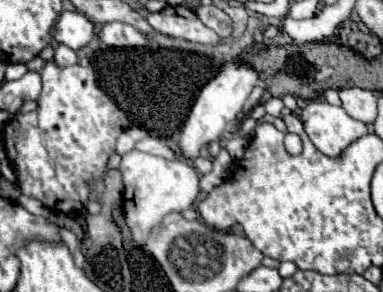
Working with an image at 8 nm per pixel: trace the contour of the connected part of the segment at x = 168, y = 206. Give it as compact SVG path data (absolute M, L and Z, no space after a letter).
M133 149L121 157L119 171L123 175L123 185L125 185L123 197L127 203L133 201L135 205L135 207L123 207L125 223L131 229L133 241L139 247L145 245L151 229L159 225L159 221L163 221L165 215L173 211L189 209L199 195L199 175L187 161L181 161L181 159L169 161L169 159Z

